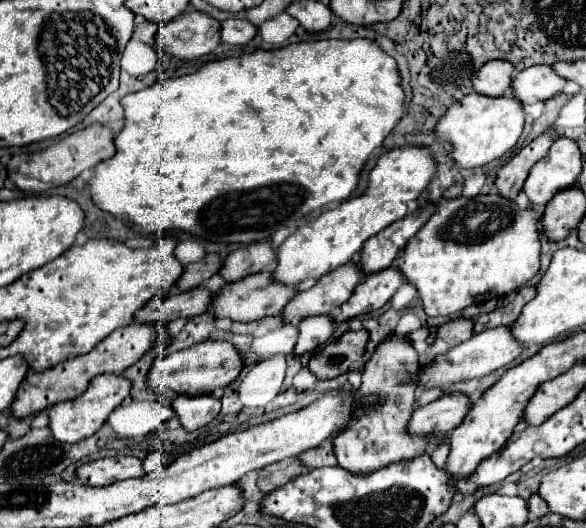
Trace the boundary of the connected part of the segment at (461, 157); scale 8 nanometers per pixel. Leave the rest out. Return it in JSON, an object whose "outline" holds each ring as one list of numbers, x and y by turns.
{"outline":[[469,93,459,103,453,103,437,125,437,135,453,143,453,161,459,167,481,167,507,153,521,137,523,131,523,103,513,95,487,97,481,93]]}

